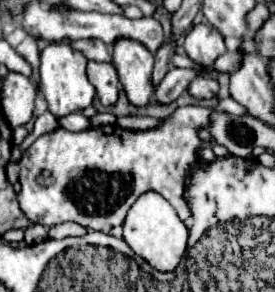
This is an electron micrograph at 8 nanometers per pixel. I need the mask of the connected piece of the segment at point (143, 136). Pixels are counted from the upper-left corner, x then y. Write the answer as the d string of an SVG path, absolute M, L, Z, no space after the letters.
M234 98L220 100L216 108L186 106L176 108L174 114L158 128L146 132L124 130L118 124L100 128L88 128L82 132L70 132L62 126L54 132L42 134L20 160L20 210L30 222L56 226L62 222L76 222L88 230L110 232L112 226L120 226L130 206L140 194L154 190L162 194L186 222L190 218L188 204L184 202L184 178L188 166L198 160L196 148L202 140L196 128L208 126L208 114L212 110L224 110L228 114L248 114Z

